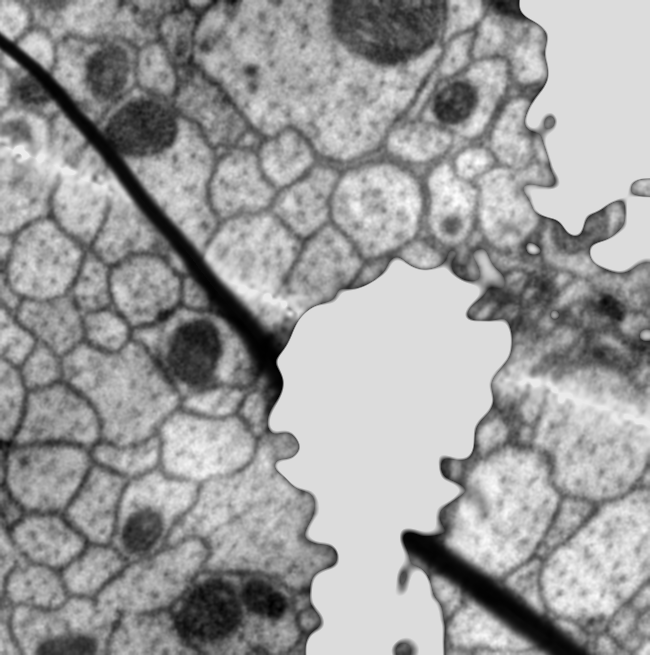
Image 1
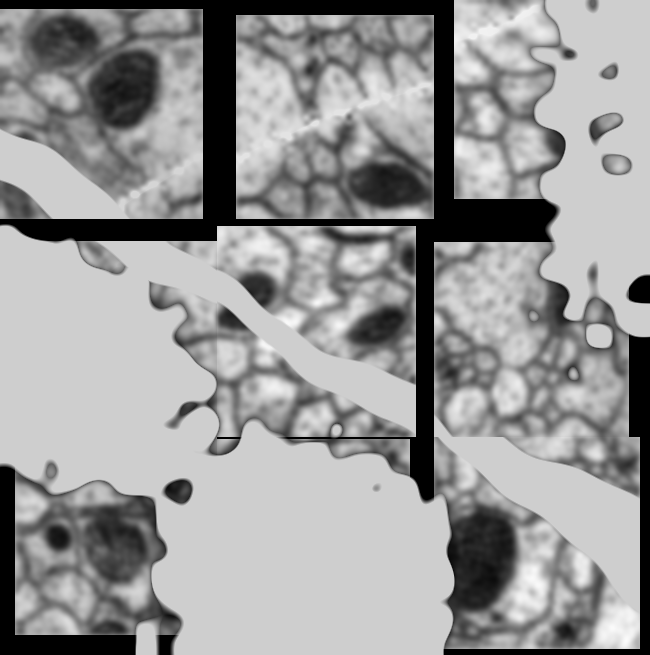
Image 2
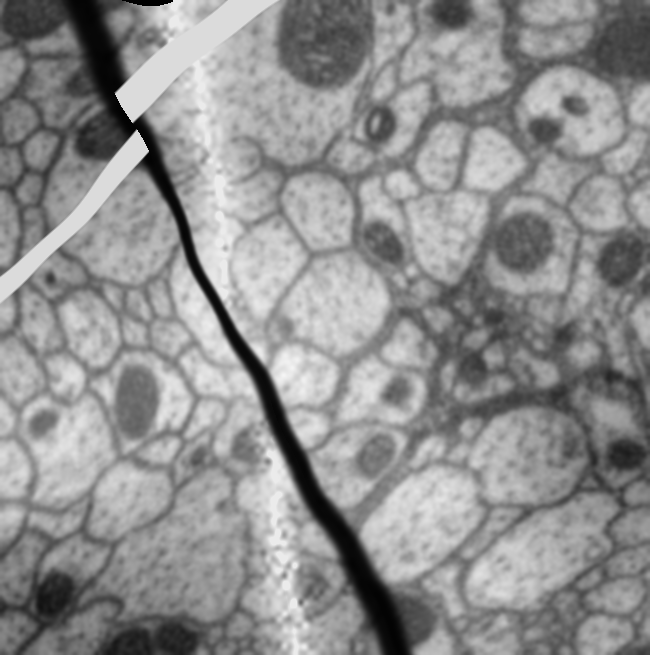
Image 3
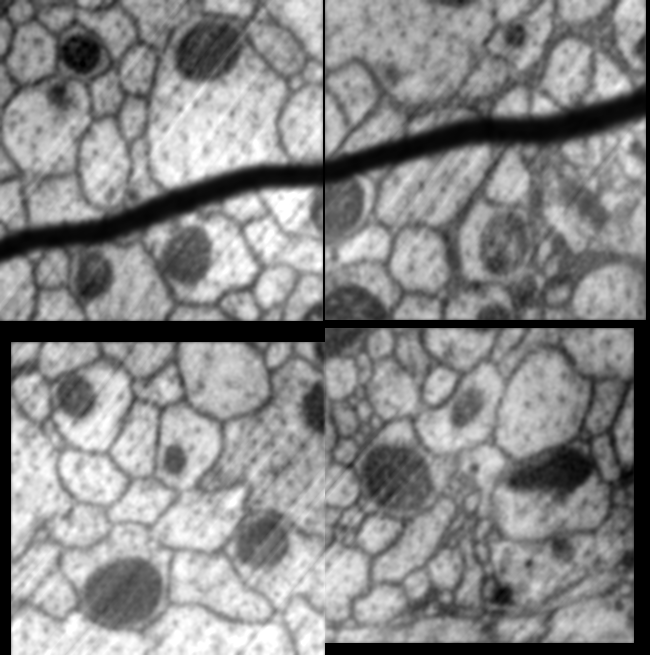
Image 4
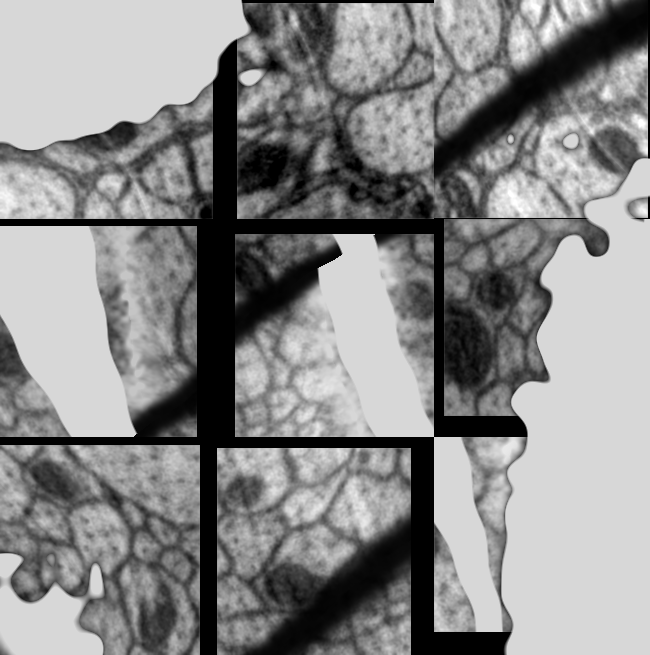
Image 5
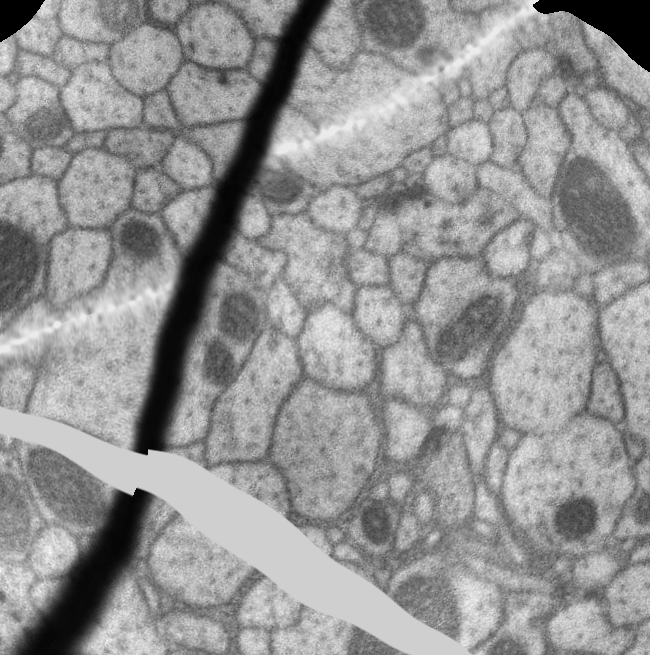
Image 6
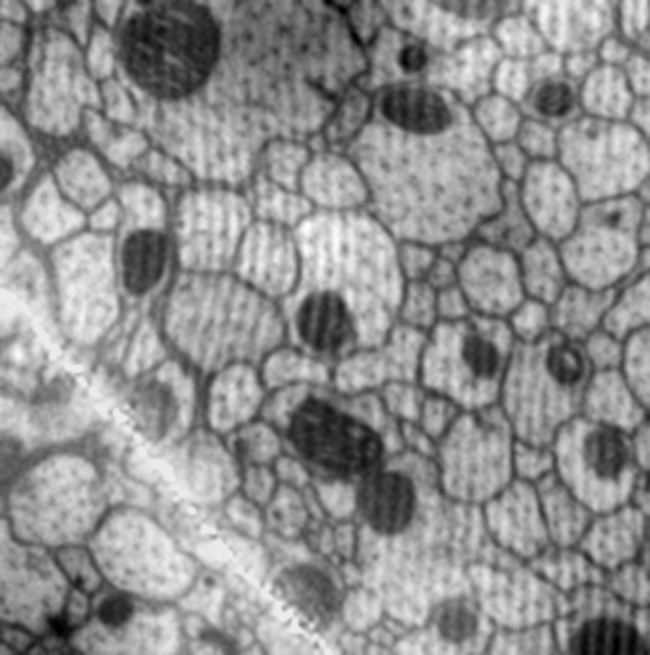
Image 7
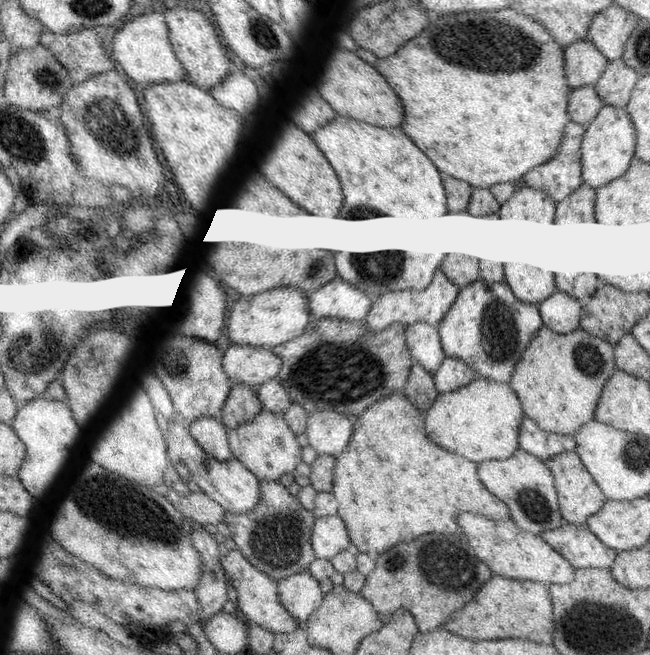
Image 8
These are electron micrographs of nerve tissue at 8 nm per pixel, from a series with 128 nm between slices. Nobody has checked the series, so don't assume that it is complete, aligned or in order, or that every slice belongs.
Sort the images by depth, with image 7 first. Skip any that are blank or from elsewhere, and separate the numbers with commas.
7, 4, 8, 3, 1, 2, 6, 5

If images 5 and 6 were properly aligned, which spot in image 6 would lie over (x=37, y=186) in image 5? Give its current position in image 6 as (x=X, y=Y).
(x=200, y=579)

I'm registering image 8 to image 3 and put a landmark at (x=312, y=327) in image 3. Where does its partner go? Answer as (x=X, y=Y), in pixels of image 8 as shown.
(x=275, y=272)

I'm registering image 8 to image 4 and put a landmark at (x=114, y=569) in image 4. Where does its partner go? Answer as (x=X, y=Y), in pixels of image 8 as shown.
(x=608, y=610)

